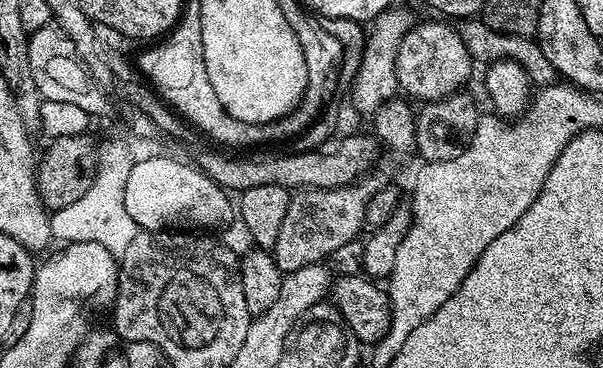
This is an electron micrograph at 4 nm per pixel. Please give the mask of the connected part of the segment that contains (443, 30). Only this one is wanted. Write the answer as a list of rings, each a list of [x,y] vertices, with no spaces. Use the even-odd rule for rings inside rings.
[[[436,20],[413,26],[402,38],[402,46],[398,50],[396,83],[405,97],[416,102],[437,100],[461,91],[472,76],[474,61],[459,31],[448,25],[451,23]]]

